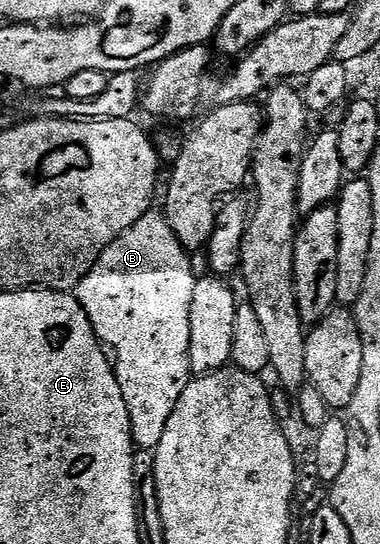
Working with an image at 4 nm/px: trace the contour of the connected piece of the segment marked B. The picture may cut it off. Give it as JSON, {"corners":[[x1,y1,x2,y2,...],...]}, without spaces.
{"corners":[[150,210,147,214,143,214,143,218,139,218,139,222,135,222,135,226,123,230,123,234,119,234,119,238,115,238,115,242,111,242,111,246,103,250,99,262,95,262,93,269,75,285,77,301,83,306,95,334,115,361,119,390,123,390,123,402,127,402,127,410,131,418,133,442,141,450,157,449,163,438,163,430,167,430,167,422,171,422,171,414,175,414,175,406,179,406,179,398,183,398,183,390,187,390,190,380,195,376,191,366,191,298,195,298,195,282,199,276,198,273,193,273,193,264,189,261,189,256,190,253,179,242,179,238,175,238,175,230,171,230,164,215,160,211]]}

